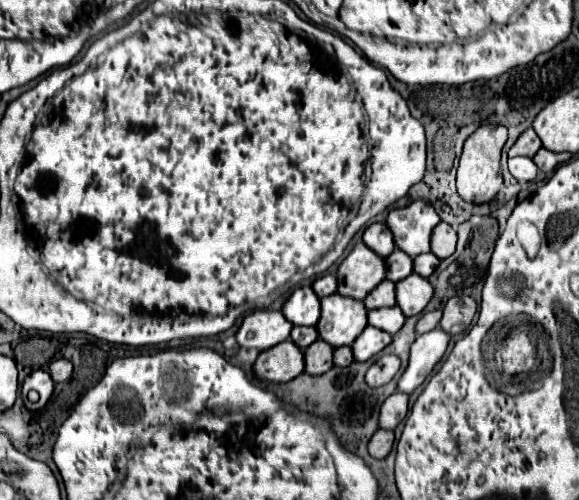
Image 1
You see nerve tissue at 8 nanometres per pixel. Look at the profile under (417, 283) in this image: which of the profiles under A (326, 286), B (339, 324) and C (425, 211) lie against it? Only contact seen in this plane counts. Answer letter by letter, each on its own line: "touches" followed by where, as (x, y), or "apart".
A: apart
B: apart
C: apart

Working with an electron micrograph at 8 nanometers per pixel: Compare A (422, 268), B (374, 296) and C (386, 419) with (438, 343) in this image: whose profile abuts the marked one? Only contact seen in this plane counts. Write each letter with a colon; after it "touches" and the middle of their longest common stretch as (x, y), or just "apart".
A: apart
B: apart
C: touches (402, 392)

